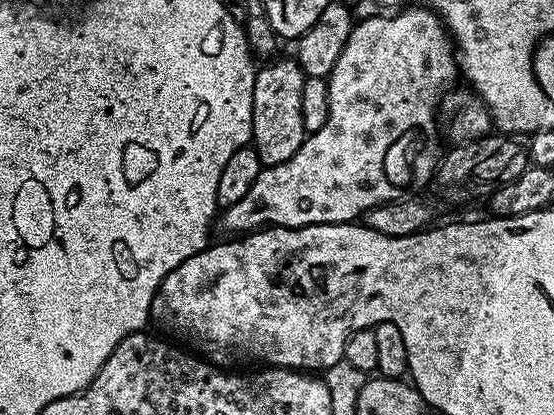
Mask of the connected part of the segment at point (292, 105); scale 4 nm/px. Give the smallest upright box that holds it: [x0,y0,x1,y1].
[251,58,307,166]

